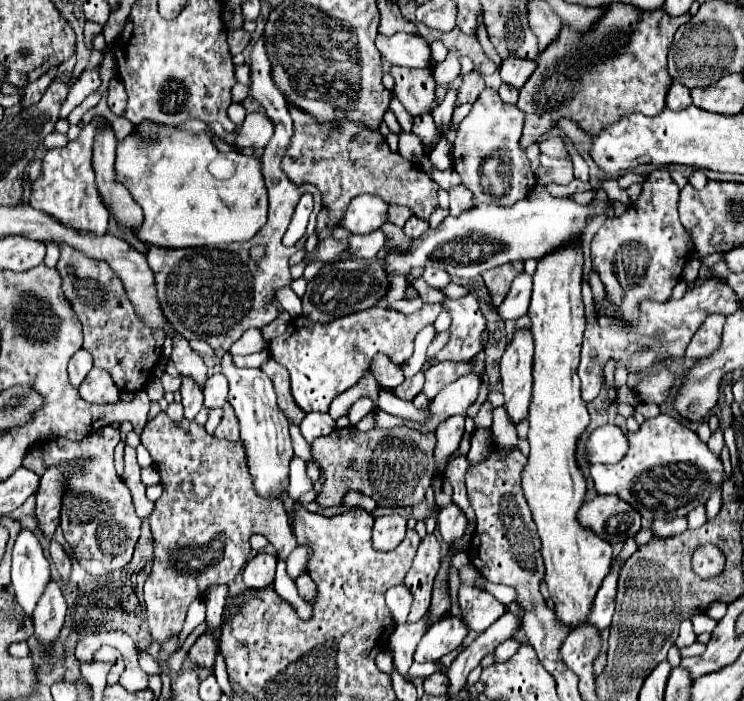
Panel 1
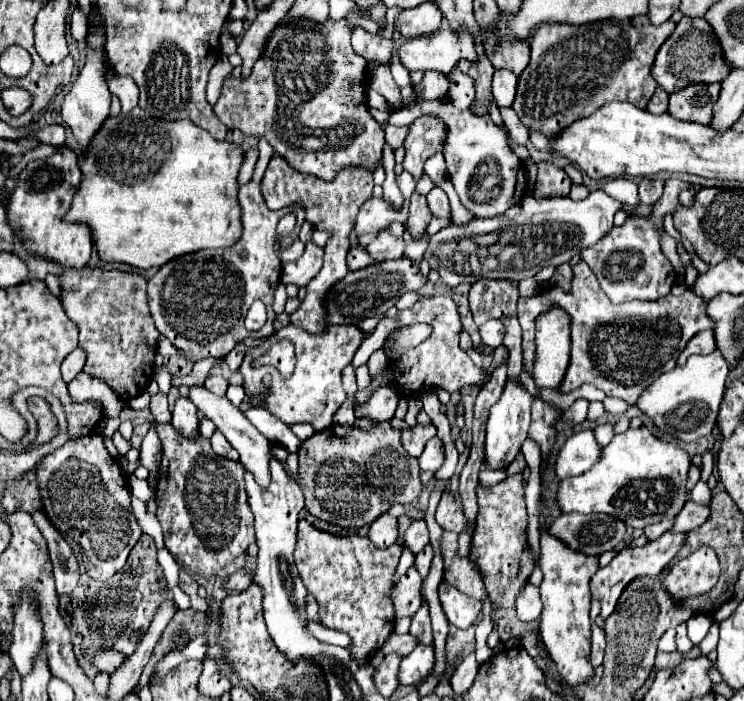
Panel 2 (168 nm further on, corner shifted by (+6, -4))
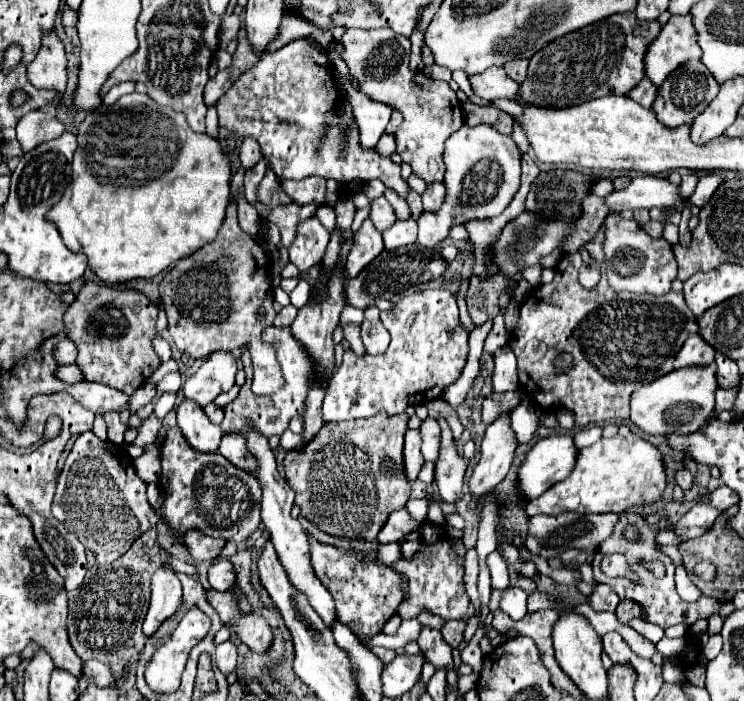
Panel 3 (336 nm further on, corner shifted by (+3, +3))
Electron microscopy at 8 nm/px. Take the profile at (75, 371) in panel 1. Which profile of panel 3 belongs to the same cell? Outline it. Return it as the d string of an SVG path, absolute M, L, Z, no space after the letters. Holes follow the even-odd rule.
M62 339L62 341L56 345L54 355L56 355L56 359L58 359L60 365L72 365L72 363L76 363L78 349L76 349L76 345L74 345L70 339Z

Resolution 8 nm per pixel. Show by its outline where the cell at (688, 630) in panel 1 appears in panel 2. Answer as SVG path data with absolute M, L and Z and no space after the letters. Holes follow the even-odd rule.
M671 628L671 630L667 630L663 636L661 636L661 640L657 642L657 650L659 652L673 652L675 650L675 630Z

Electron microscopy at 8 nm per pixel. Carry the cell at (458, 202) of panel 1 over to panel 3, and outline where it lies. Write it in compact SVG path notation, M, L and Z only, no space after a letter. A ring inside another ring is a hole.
M430 183L426 187L426 191L422 193L424 209L426 211L438 211L442 207L442 203L444 203L444 195L446 195L444 183Z

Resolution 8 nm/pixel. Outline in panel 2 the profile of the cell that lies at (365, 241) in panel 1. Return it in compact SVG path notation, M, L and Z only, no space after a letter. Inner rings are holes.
M381 232L381 236L375 236L375 240L367 246L369 254L375 258L375 262L385 262L393 258L401 258L405 250L403 238L393 236L391 232Z

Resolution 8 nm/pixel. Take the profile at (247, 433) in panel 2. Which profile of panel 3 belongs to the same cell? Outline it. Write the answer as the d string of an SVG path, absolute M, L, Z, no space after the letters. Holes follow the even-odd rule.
M250 427L250 431L246 431L246 445L248 445L250 455L258 461L256 477L258 477L260 487L262 487L260 513L262 513L262 523L266 525L266 529L268 529L270 535L272 535L272 543L274 543L274 547L276 547L276 553L280 555L280 561L284 563L284 569L288 571L288 575L290 575L290 579L292 579L292 585L308 595L312 607L316 607L316 611L320 613L320 617L324 619L324 623L332 623L332 619L336 617L336 615L334 615L332 595L330 595L328 589L316 579L316 575L312 575L310 553L308 553L308 539L306 539L306 535L304 535L302 525L300 525L296 519L292 519L292 515L290 515L290 509L292 509L292 503L294 503L294 491L288 487L286 479L282 479L282 477L278 475L274 451L270 449L268 439L266 439L264 435L260 435L260 431L252 431L252 427Z

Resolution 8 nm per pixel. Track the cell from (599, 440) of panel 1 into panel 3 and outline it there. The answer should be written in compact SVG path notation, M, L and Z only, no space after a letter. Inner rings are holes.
M550 435L540 439L530 449L518 471L522 495L528 501L536 499L554 483L568 477L576 465L576 459L578 447L574 445L572 435Z

